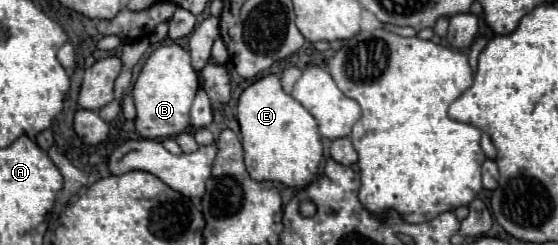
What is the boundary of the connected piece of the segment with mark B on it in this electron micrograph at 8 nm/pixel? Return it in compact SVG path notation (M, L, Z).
M164 44L156 48L144 62L134 84L132 96L136 104L136 130L142 138L168 138L186 130L190 106L198 92L198 74L190 64L190 52L178 44Z

